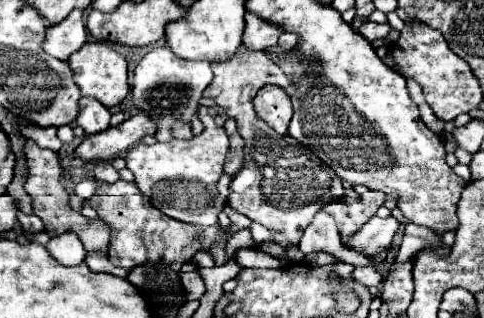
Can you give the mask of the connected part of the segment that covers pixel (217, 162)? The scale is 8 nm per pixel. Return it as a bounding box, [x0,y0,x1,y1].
[125,107,229,227]

